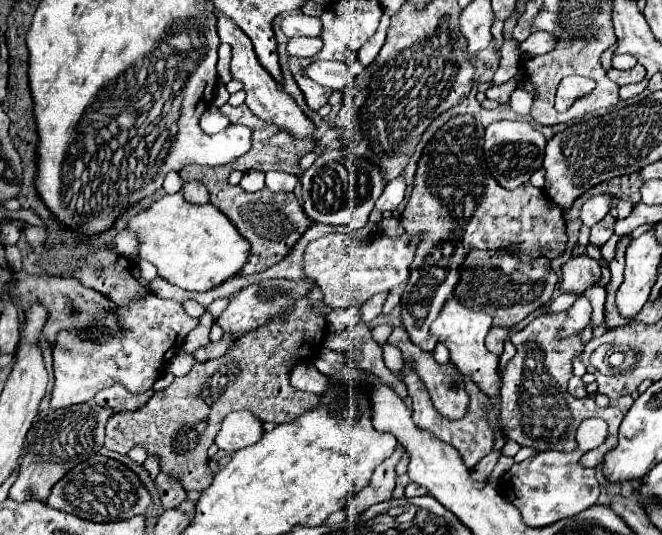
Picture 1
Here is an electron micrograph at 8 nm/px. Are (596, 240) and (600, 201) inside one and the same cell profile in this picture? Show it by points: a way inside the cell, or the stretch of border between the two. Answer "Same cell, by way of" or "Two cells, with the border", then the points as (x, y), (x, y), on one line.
Two cells, with the border (591, 228), (594, 225), (596, 225), (596, 223), (602, 221), (602, 219), (604, 219), (604, 217), (606, 217), (606, 215), (608, 215), (609, 213)

